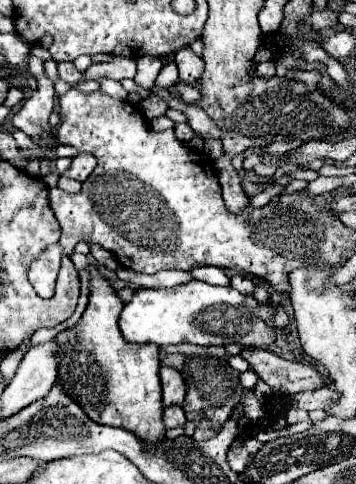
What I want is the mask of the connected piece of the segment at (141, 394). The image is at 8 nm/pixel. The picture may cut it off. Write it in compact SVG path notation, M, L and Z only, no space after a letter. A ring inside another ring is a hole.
M89 267L89 271L89 305L79 325L57 335L57 343L61 347L59 381L95 423L135 431L143 443L155 443L155 439L165 437L161 419L159 349L157 345L131 345L123 339L117 327L123 303L95 267Z

